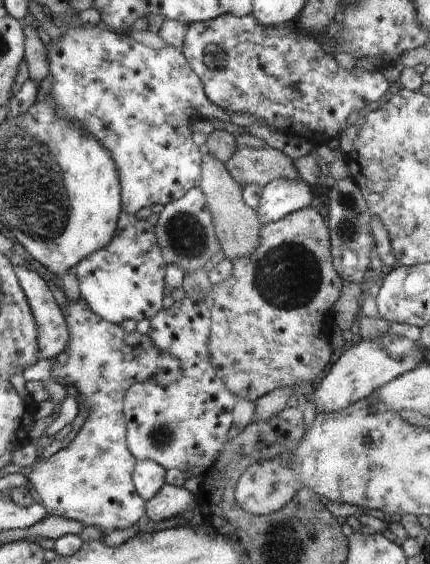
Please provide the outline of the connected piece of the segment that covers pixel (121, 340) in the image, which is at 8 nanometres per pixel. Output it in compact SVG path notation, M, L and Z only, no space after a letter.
M84 297L79 300L68 298L62 309L67 316L73 338L71 338L67 351L56 358L51 378L66 388L75 386L80 396L87 400L85 406L91 410L91 414L74 441L50 459L36 464L28 477L31 487L42 503L46 505L50 515L78 520L86 527L98 526L106 533L111 533L114 530L123 530L127 526L133 526L145 514L145 498L139 496L138 489L134 487L133 474L135 463L138 461L126 441L126 420L123 416L125 393L133 383L140 381L163 380L163 384L173 382L179 376L183 376L183 370L179 370L181 366L177 360L163 354L166 351L159 349L147 336L141 336L138 331L128 333L126 328L123 328L123 324L113 324L113 322L101 318Z

